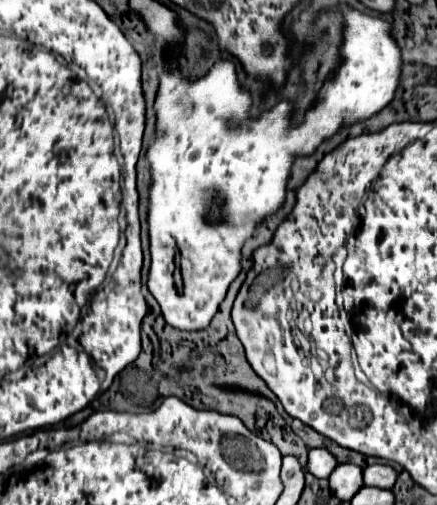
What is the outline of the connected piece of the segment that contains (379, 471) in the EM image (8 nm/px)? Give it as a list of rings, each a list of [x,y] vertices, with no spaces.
[[[373,464],[363,468],[363,484],[377,486],[377,488],[391,488],[395,484],[395,470],[385,464]]]

